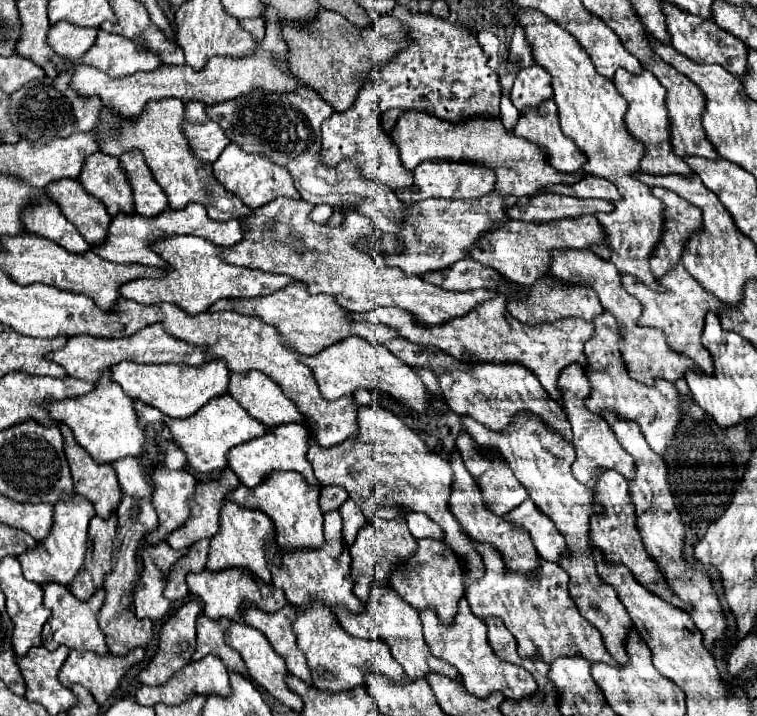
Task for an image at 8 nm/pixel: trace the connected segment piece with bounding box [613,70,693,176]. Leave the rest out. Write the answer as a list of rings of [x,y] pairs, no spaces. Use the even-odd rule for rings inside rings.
[[[617,70],[613,76],[613,84],[617,90],[623,94],[623,98],[629,102],[629,110],[625,114],[625,124],[627,130],[645,144],[647,152],[641,160],[641,170],[651,176],[667,176],[667,174],[681,174],[681,176],[691,176],[691,168],[685,164],[683,158],[673,154],[671,146],[671,126],[669,126],[669,112],[665,106],[665,96],[667,90],[659,84],[659,80],[651,72],[641,72],[639,76],[627,74],[625,70]]]

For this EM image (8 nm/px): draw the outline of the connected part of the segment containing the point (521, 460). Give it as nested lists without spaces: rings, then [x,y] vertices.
[[[523,412],[517,416],[513,426],[505,432],[491,432],[467,416],[463,420],[465,420],[463,426],[473,436],[473,440],[501,456],[501,460],[513,470],[515,478],[525,486],[535,506],[561,532],[561,536],[565,538],[569,556],[561,558],[559,566],[567,570],[571,578],[569,594],[577,610],[601,632],[605,648],[613,654],[613,658],[619,664],[629,662],[629,656],[625,654],[625,634],[629,634],[629,626],[633,626],[633,622],[627,610],[621,606],[621,600],[617,598],[615,590],[607,582],[601,582],[597,574],[597,564],[589,546],[589,526],[591,526],[591,518],[601,514],[601,508],[593,502],[593,490],[577,482],[577,478],[573,478],[573,472],[571,472],[571,464],[575,458],[573,446],[561,442],[561,438],[553,430],[549,430],[543,422]]]

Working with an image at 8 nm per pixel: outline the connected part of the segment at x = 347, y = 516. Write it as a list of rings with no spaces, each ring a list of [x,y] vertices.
[[[349,498],[341,504],[339,508],[341,516],[343,516],[343,538],[345,538],[345,544],[351,546],[355,542],[355,536],[361,528],[365,528],[367,524],[367,518],[363,514],[361,508],[357,508],[357,504]]]

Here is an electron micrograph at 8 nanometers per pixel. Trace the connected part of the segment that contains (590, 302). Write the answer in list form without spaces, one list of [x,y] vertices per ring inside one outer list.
[[[551,276],[541,278],[531,288],[523,288],[523,290],[527,292],[527,298],[523,298],[523,300],[509,298],[507,310],[519,322],[525,322],[529,326],[557,322],[557,320],[563,320],[563,318],[581,318],[581,320],[593,322],[593,318],[597,318],[599,314],[603,314],[603,306],[599,302],[595,290],[589,290],[589,288],[583,288],[583,286],[565,286],[561,282],[553,282]]]

